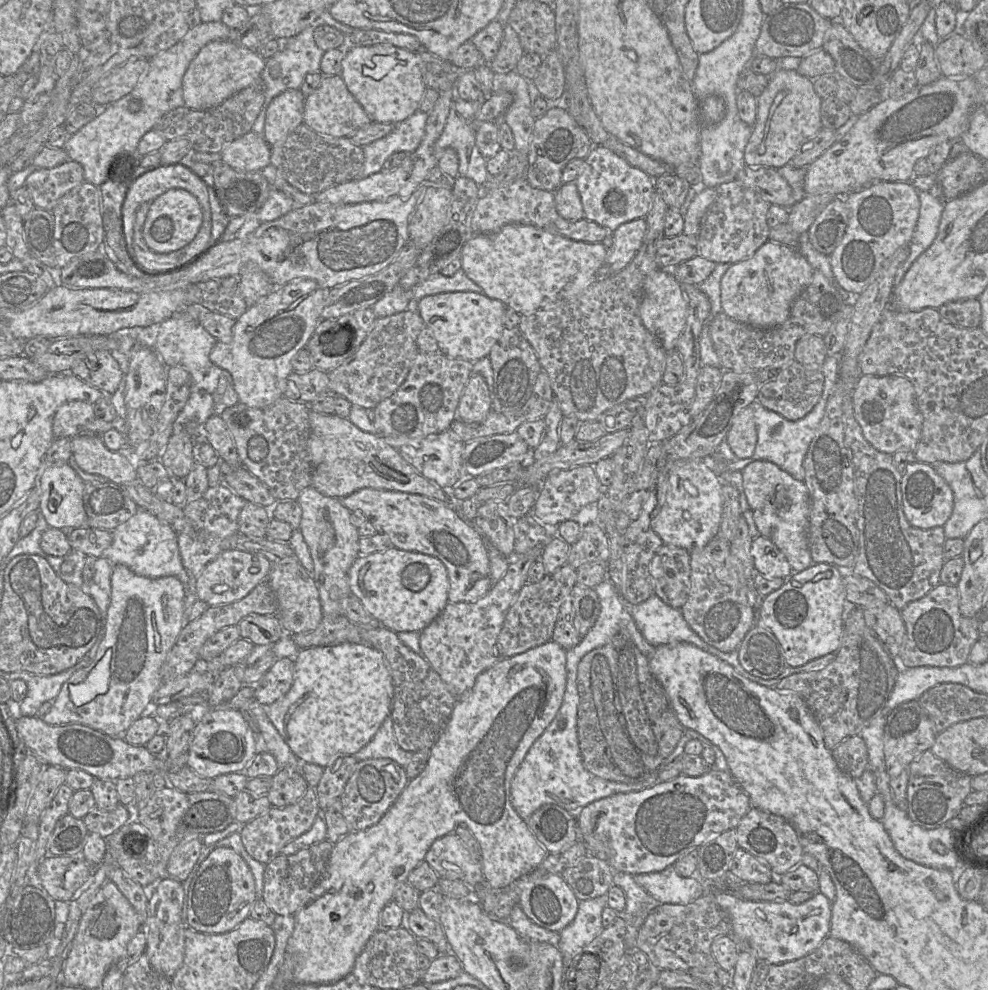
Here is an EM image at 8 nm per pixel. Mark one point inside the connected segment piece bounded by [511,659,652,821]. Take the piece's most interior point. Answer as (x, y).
(552, 772)

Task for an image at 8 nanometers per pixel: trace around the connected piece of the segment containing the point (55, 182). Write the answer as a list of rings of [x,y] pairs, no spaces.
[[[68,159],[53,168],[36,168],[24,185],[32,196],[35,208],[52,211],[62,196],[83,181],[82,165]]]

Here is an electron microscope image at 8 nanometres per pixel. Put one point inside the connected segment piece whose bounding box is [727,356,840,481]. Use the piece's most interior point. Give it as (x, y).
(783, 442)

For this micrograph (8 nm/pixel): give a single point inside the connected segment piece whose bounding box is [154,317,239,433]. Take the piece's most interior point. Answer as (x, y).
(180, 341)

